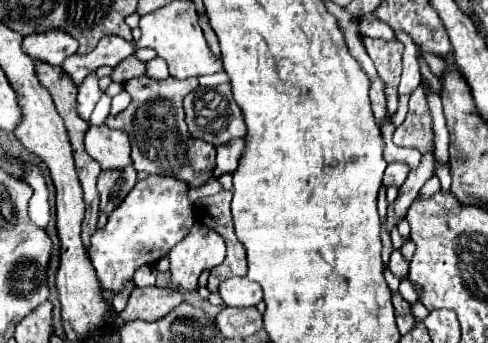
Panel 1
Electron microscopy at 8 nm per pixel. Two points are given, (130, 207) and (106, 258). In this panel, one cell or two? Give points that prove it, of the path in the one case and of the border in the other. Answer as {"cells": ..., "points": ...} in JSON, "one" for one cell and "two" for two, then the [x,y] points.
{"cells":"one","points":[[126,233]]}

